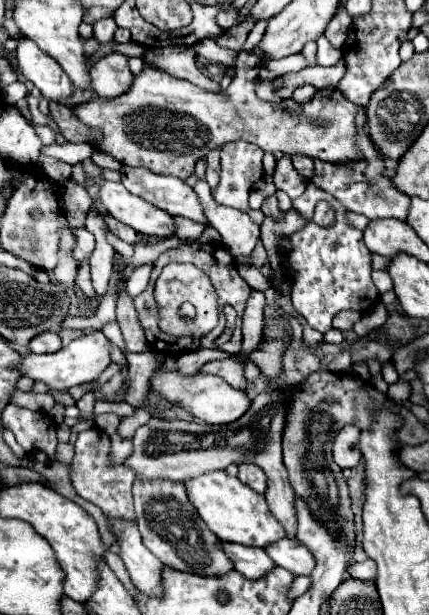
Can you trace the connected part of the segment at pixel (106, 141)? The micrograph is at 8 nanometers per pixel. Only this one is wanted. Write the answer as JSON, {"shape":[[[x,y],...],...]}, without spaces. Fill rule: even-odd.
{"shape":[[[239,53],[239,73],[231,85],[223,89],[223,95],[215,95],[187,83],[187,79],[173,77],[145,63],[143,71],[133,77],[129,91],[115,99],[91,99],[81,103],[73,107],[73,115],[89,129],[101,133],[101,139],[91,143],[97,151],[113,155],[125,165],[145,167],[183,181],[193,175],[199,159],[229,141],[249,141],[263,151],[303,153],[337,163],[361,157],[355,147],[357,105],[347,101],[337,89],[321,89],[315,99],[305,105],[285,99],[283,109],[275,109],[255,95],[253,79],[257,77],[259,65],[261,61],[251,53]]]}

